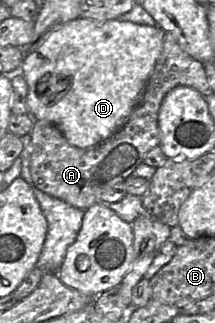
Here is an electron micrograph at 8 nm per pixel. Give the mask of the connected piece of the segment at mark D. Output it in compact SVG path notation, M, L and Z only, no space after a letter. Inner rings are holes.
M77 18L48 35L33 52L25 53L20 73L28 85L28 114L34 120L55 125L69 144L78 148L95 146L116 134L141 102L146 85L159 59L165 32L159 26L141 25L119 19L95 21Z

